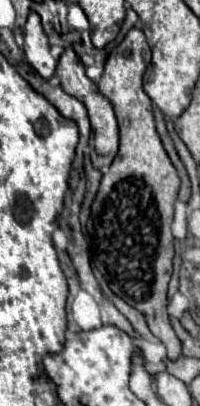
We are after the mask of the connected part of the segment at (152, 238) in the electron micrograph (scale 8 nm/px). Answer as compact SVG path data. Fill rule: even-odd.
M132 28L126 38L110 52L106 60L104 74L98 82L98 90L112 102L116 118L118 118L118 128L120 128L120 150L118 156L114 158L110 170L102 176L98 194L92 202L92 214L86 222L86 232L90 240L90 254L94 266L102 272L106 278L110 290L120 296L126 304L136 308L138 312L144 314L146 324L150 326L152 334L162 340L162 344L168 348L168 358L176 360L182 352L180 340L174 334L170 326L170 318L166 312L166 292L168 292L168 282L172 276L172 258L174 258L174 238L170 234L170 224L174 218L174 202L176 194L180 188L180 178L158 138L158 132L154 128L154 116L152 116L152 102L148 94L142 88L142 76L148 66L144 58L144 48L148 48L144 32L138 28Z

